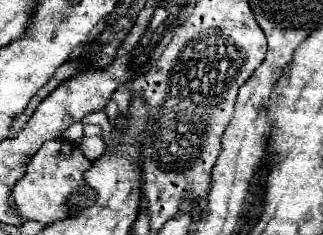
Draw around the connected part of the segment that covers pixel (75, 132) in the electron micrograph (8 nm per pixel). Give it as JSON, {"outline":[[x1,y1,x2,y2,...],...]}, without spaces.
{"outline":[[76,122,76,124,72,124,68,130,64,130,62,138,64,138,64,140,72,140,76,146,80,146,80,142,82,142,82,138,84,138,82,128,84,128,82,122]]}

